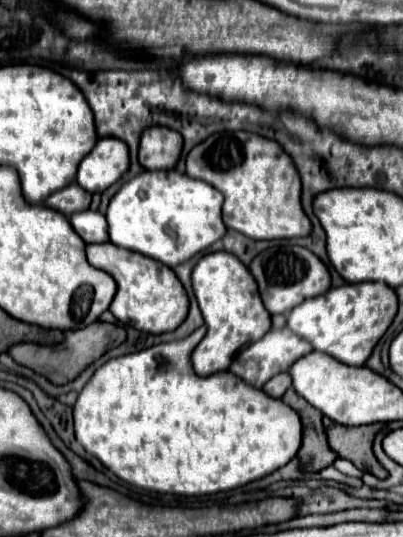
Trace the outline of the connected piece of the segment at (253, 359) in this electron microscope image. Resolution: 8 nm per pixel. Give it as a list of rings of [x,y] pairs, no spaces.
[[[272,329],[268,331],[260,341],[248,345],[246,349],[242,349],[238,353],[238,357],[234,359],[234,363],[230,365],[230,371],[234,375],[238,375],[240,379],[244,379],[246,383],[262,389],[262,385],[272,379],[274,375],[288,371],[300,357],[308,355],[312,351],[312,345],[308,341],[302,341],[302,337],[298,337],[296,333],[290,333],[290,329]]]

